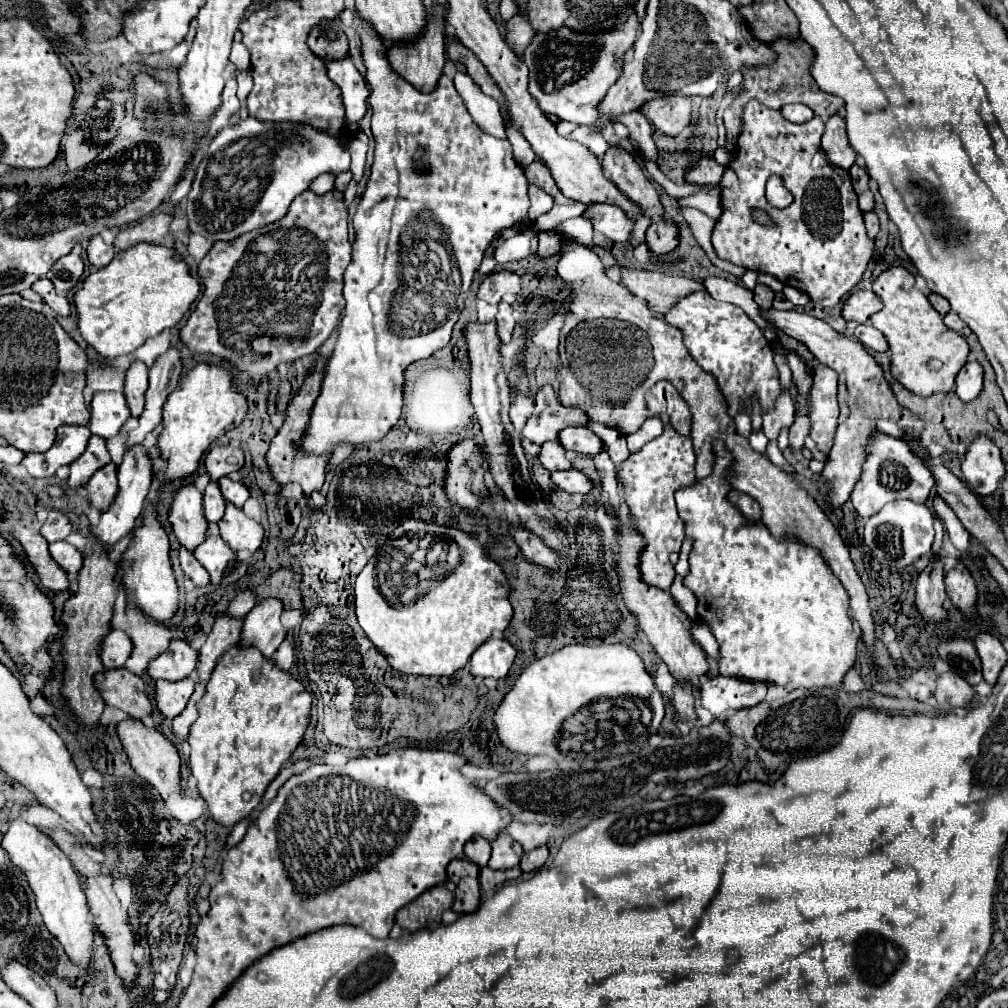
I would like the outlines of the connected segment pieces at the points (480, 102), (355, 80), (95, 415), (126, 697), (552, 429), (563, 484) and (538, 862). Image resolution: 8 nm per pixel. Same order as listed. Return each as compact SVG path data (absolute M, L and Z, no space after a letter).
M456 71L454 75L454 85L458 89L458 93L462 95L472 119L486 131L492 133L494 137L506 139L504 133L504 123L502 123L502 115L500 115L500 105L496 99L488 97L482 93L482 89L462 71Z
M346 57L340 61L326 61L328 77L340 87L342 91L342 103L346 109L346 121L358 123L366 113L366 97L368 87L360 71L354 67L354 63Z
M100 391L92 399L92 419L90 431L102 439L110 439L118 435L120 427L130 417L130 409L126 405L124 393L120 391Z
M112 669L96 675L96 685L106 701L132 719L152 715L152 701L146 693L146 683L128 669Z
M544 385L536 393L534 411L522 429L522 437L530 439L536 445L542 445L550 439L556 439L560 429L584 423L588 423L588 417L580 409L566 409L558 401L554 389L550 385Z
M568 469L568 471L552 471L550 479L552 479L552 483L554 483L556 487L560 487L560 489L564 489L564 491L568 491L568 493L580 493L580 495L586 495L586 493L592 491L590 479L588 479L584 473L576 471L576 469Z
M542 845L542 847L538 847L538 849L532 849L532 851L526 851L526 853L522 855L520 869L522 869L524 873L532 873L532 871L540 869L540 867L546 863L546 859L548 859L548 847L546 847L546 845Z

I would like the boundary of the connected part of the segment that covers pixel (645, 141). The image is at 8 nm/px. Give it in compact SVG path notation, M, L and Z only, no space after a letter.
M632 111L632 113L624 113L624 115L614 115L614 117L608 117L610 121L618 121L618 123L624 123L630 131L630 137L636 139L644 151L644 157L648 159L654 159L656 161L656 145L650 137L650 121L644 117L644 113L640 111Z

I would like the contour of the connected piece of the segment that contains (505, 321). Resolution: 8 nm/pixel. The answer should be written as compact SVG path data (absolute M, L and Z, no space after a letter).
M498 303L498 315L496 315L496 325L498 325L498 337L502 343L510 343L512 339L512 329L516 325L514 321L514 309L508 303Z

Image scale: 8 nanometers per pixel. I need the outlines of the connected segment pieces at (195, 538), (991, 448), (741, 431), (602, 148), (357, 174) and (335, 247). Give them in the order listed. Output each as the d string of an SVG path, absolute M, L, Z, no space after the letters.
M194 483L180 485L172 495L168 519L174 535L188 551L194 551L204 541L208 521L202 511L202 493L194 487Z
M980 435L968 445L962 461L962 473L976 495L990 495L998 489L998 483L1004 477L1004 463L1000 449L990 437Z
M744 411L744 413L738 413L738 415L734 417L734 423L736 423L738 435L742 435L742 437L748 437L748 435L750 435L750 431L752 431L751 418L748 417L746 411Z
M578 127L576 131L570 133L570 137L578 143L584 143L584 147L588 147L596 157L602 157L608 149L608 143L600 135L600 131L596 131L594 127Z
M354 139L352 145L350 145L350 155L352 155L352 165L350 165L350 171L354 175L356 181L362 179L362 173L364 173L364 163L366 163L366 143L360 141L360 139Z
M332 189L332 191L324 193L324 195L316 193L316 223L312 223L312 191L304 191L300 197L296 197L292 201L290 211L288 211L288 215L282 221L274 221L272 225L264 225L264 229L256 229L252 233L244 233L244 237L236 237L236 241L224 241L224 243L218 241L218 243L214 243L214 247L206 253L206 257L198 265L198 273L200 273L204 291L202 291L202 297L200 297L200 301L196 305L196 311L190 315L186 327L182 329L182 341L194 353L216 355L216 357L220 357L224 361L230 361L238 371L246 371L254 379L254 383L260 381L262 377L272 373L280 363L294 361L298 357L314 353L330 337L330 333L334 331L334 327L338 323L340 311L344 309L342 275L344 275L344 269L350 263L350 255L352 255L352 245L348 241L348 209L344 205L344 193L338 191L338 189Z

